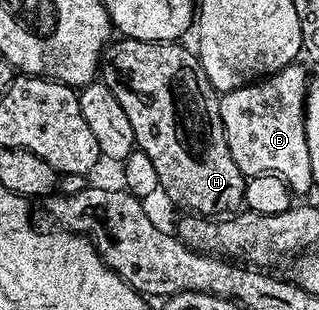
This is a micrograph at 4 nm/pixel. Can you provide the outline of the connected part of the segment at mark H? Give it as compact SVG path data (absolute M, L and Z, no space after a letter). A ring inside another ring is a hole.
M118 38L106 50L103 56L103 62L99 68L99 79L108 85L111 93L115 93L115 98L119 105L123 105L123 113L127 113L127 118L131 121L131 129L135 129L135 141L137 142L136 150L142 151L151 159L155 165L155 171L158 173L160 190L165 193L166 197L173 203L178 203L182 207L182 212L192 213L194 216L204 217L225 217L230 213L240 212L245 203L245 187L247 176L235 165L235 157L231 157L231 149L227 149L227 137L223 129L223 117L219 117L219 105L221 104L221 95L213 88L207 73L203 69L201 60L197 58L192 50L189 51L177 41L168 43L152 43L151 41L139 41L138 39Z

